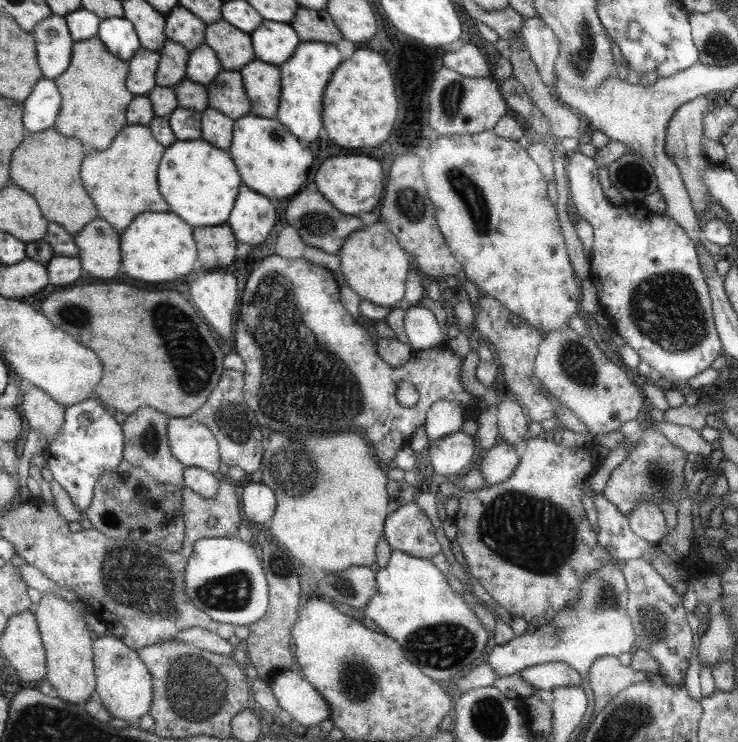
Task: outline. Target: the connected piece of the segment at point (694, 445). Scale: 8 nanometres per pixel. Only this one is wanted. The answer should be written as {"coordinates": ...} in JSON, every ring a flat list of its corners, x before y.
{"coordinates":[[661,421,656,429,663,436,678,447,681,451,686,451,687,454,709,455,710,444,701,438,700,432,695,431,688,426,677,426]]}

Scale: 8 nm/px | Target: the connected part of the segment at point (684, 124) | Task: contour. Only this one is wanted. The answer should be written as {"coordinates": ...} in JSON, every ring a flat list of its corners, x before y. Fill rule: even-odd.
{"coordinates":[[697,96,693,100,689,100,684,104,681,104,675,112,669,117,664,136,664,151,667,158,673,162,680,172,680,177,686,191,688,192,691,204,700,222,700,228,705,222,703,218,699,216,703,210,708,209,708,202,713,201,710,198,708,190,703,186,700,181,700,172,710,164,703,153,702,143,702,118,707,112,707,98,705,96]]}

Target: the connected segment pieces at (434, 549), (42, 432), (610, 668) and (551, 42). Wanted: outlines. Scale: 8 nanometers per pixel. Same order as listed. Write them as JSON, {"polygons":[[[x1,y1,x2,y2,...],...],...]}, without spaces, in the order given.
{"polygons":[[[413,501,386,516,383,536,391,550,414,555,415,558,431,559,440,552,433,536,433,526]],[[32,386,23,395,21,413,26,417,31,429,47,440,49,445,59,434,64,406,60,405,48,392]],[[603,655,590,666,590,687,594,694,594,709,590,721,615,695,635,683,635,671,623,666,615,655]],[[537,17,524,18,520,33,527,47,526,52,536,66,538,75,549,87,552,74,554,74,553,63,555,58,557,58,558,51,558,42,555,35]]]}

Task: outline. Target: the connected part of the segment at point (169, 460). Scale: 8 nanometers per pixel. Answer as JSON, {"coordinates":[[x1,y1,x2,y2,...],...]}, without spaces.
{"coordinates":[[143,406,143,408,139,408,139,410,127,415,123,421,124,458,128,464,135,468,141,468,143,472,153,476,157,482,177,484,183,482,183,470,185,468,171,455,169,436,166,435,168,425,168,415,155,412,149,406]]}

